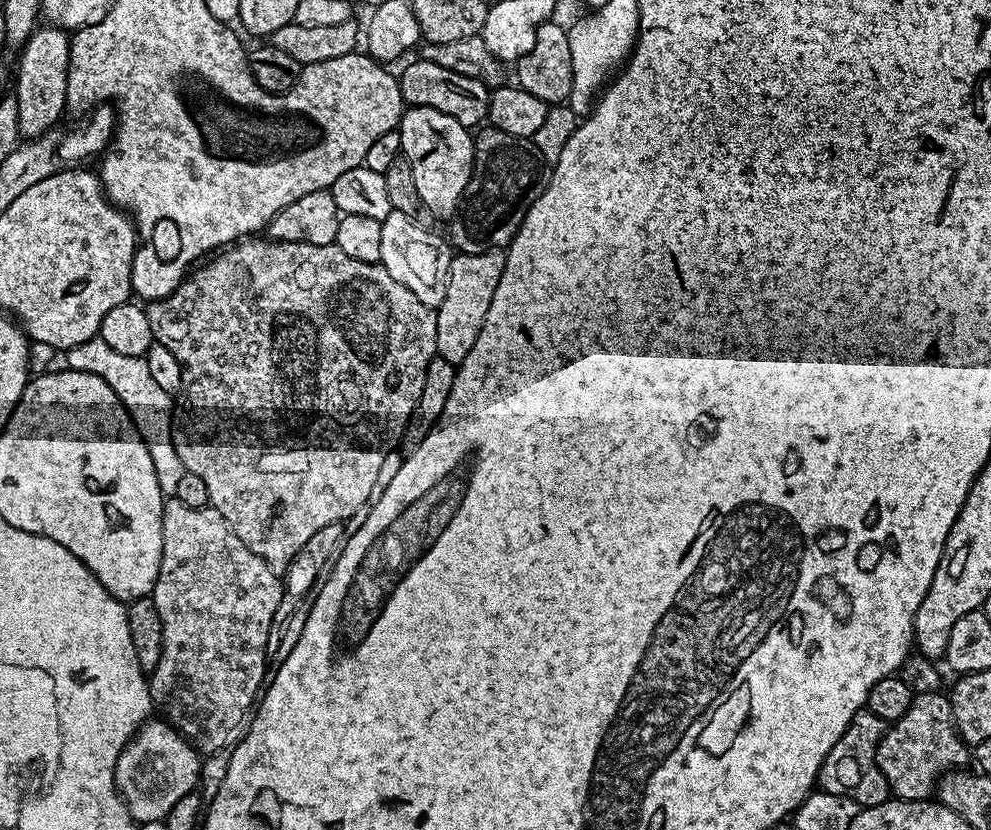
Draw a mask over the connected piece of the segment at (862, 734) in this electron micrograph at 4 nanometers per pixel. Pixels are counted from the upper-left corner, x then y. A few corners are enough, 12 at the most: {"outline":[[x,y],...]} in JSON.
{"outline":[[854,714],[826,754],[819,791],[861,808],[890,799],[876,761],[885,721]]}

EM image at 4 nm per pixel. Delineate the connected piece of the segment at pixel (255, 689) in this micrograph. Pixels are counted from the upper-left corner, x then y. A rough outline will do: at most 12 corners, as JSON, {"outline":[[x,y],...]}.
{"outline":[[165,499],[155,711],[235,745],[284,588],[211,506]]}

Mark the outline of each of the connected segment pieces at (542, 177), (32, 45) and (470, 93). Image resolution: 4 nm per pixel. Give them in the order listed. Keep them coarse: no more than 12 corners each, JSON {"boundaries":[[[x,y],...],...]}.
{"boundaries":[[[475,133],[470,182],[446,236],[504,250],[546,190],[532,138]],[[40,26],[19,53],[20,134],[66,112],[70,36]],[[416,58],[399,73],[405,105],[450,114],[472,130],[490,88]]]}

